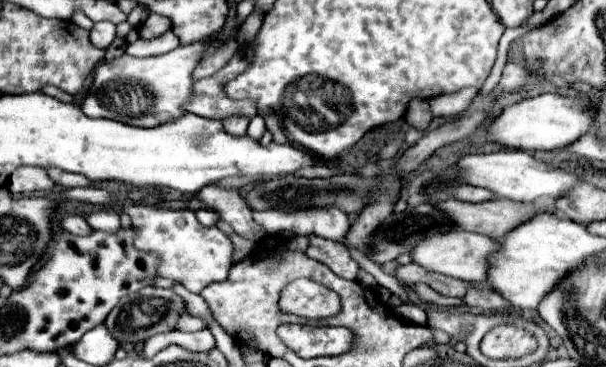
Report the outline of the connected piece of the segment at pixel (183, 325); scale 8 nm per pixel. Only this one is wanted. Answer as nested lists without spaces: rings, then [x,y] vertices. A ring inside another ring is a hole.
[[[186,311],[182,313],[182,319],[178,321],[178,331],[200,331],[204,327],[206,323],[202,319],[192,319],[192,315],[188,315]]]

